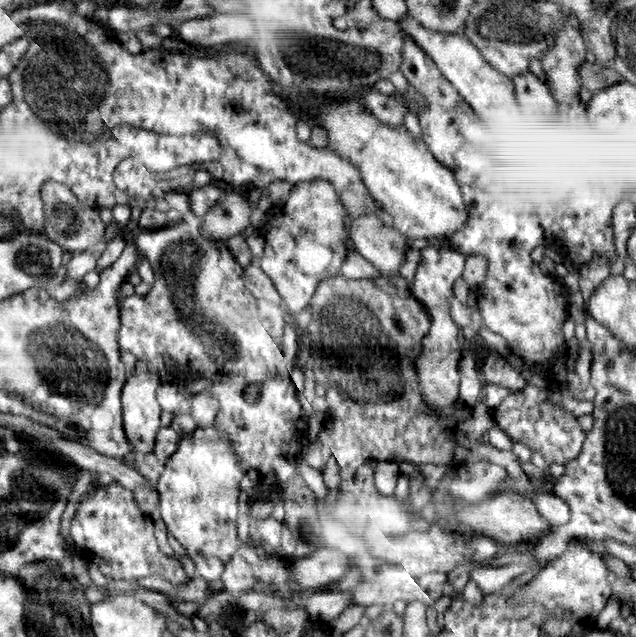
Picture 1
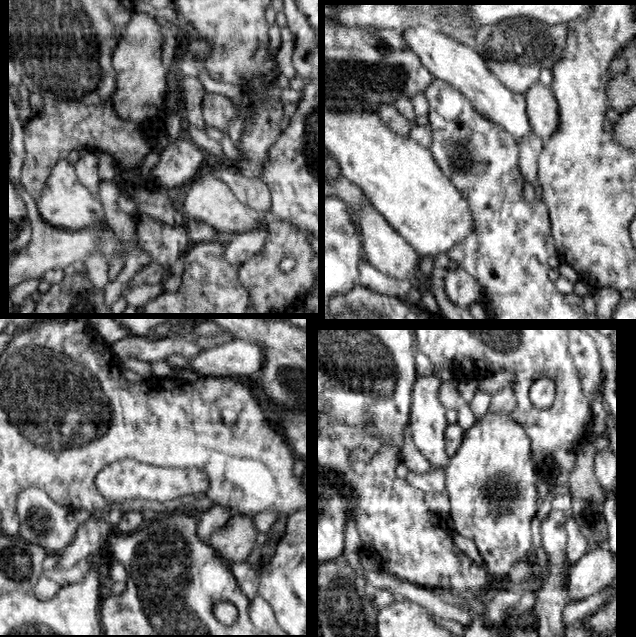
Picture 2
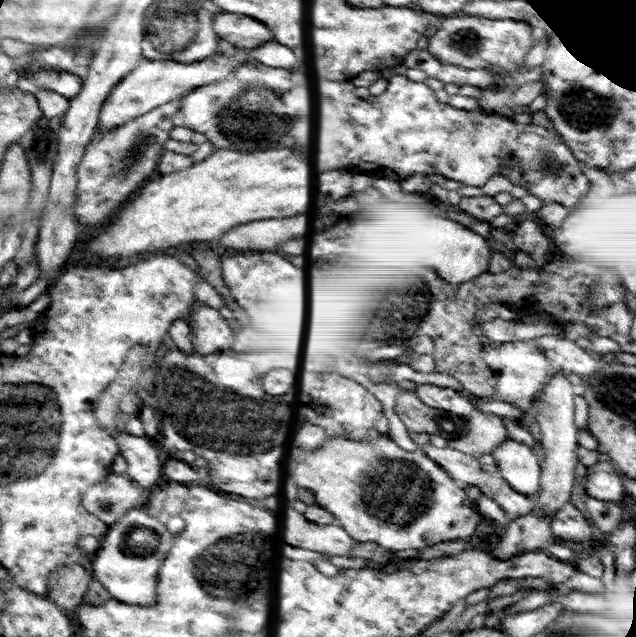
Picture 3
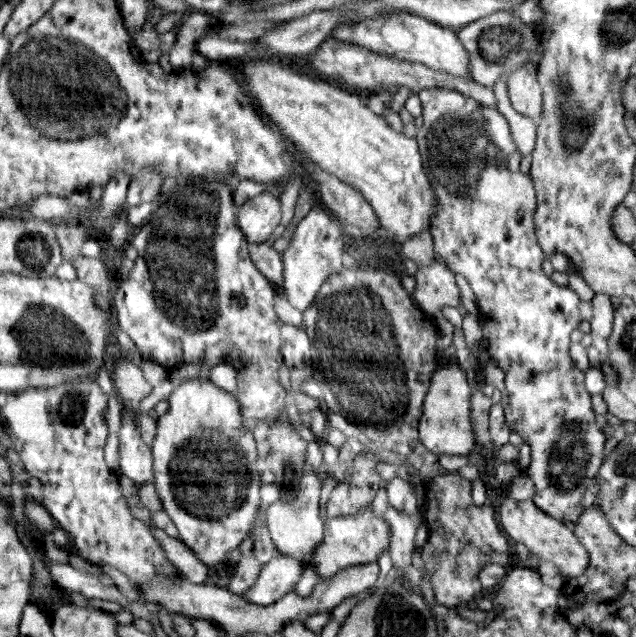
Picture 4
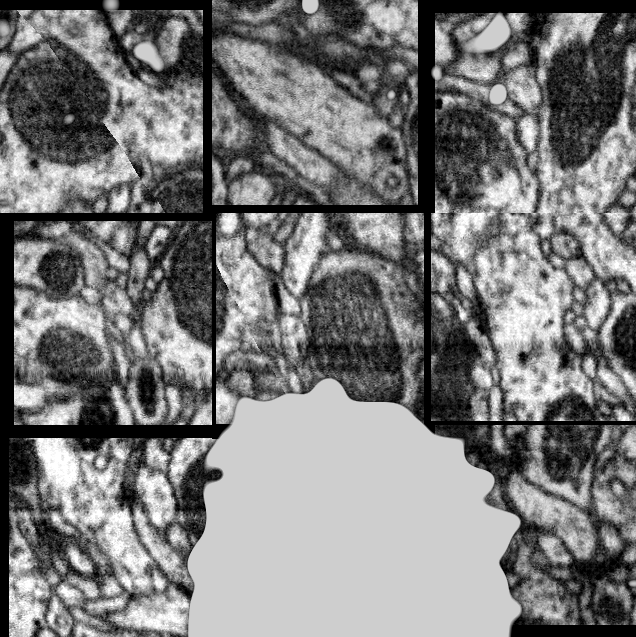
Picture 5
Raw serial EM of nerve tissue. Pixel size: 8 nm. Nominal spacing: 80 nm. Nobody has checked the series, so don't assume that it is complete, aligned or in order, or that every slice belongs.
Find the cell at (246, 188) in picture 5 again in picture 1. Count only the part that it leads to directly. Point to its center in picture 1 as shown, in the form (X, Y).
(232, 215)

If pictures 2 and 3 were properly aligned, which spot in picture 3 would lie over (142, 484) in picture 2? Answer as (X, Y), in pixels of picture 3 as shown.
(119, 394)

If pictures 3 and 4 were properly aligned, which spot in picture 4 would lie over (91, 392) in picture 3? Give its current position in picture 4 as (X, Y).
(143, 143)

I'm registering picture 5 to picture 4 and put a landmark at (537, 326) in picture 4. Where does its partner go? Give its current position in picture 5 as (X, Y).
(535, 311)

